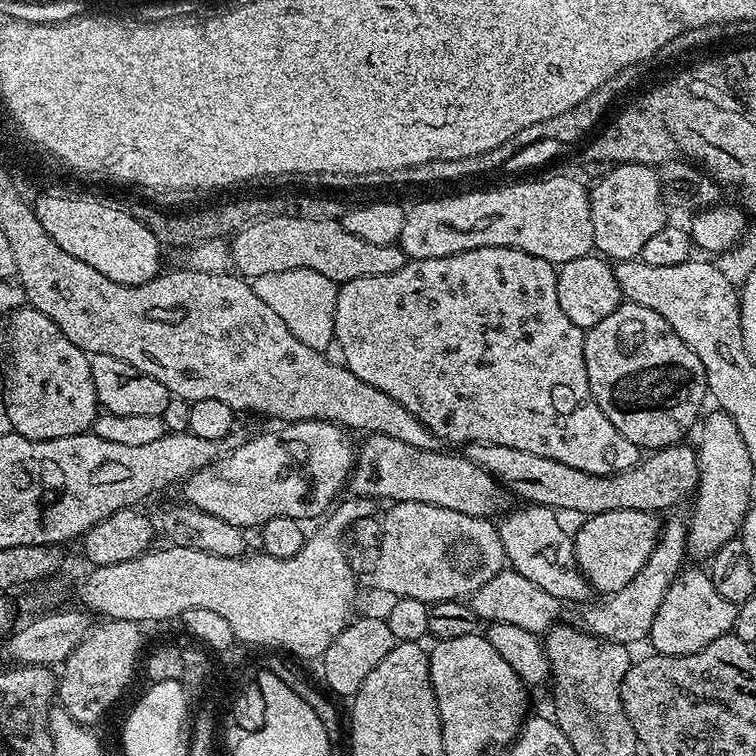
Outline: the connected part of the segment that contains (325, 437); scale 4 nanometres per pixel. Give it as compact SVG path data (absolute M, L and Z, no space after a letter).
M294 420L273 428L276 428L273 432L264 432L238 445L229 456L217 455L214 462L202 466L202 470L188 477L182 484L183 499L198 510L240 529L259 529L270 522L270 518L294 518L309 522L315 516L323 517L337 503L341 495L339 492L343 488L345 491L352 475L353 437L340 425L325 420Z

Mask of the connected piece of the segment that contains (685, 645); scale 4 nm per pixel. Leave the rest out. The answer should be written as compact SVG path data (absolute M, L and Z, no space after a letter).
M685 567L676 575L662 598L662 606L658 606L658 614L654 614L654 626L650 633L653 653L661 656L694 654L710 646L714 638L722 638L733 631L737 605L726 602L726 598L714 590L714 582L703 567L692 567L696 568Z

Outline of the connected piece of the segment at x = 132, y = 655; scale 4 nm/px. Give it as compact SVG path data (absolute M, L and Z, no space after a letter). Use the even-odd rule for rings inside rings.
M105 619L78 642L58 672L58 704L60 700L59 707L68 712L70 718L85 726L96 726L107 714L108 707L123 694L132 675L138 672L136 663L139 665L142 660L140 647L144 644L144 636L140 628L134 620Z

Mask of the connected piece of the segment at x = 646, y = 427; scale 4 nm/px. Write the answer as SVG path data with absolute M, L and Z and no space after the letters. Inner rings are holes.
M621 302L614 314L602 318L598 326L585 331L584 365L594 402L598 402L602 414L610 418L618 434L630 438L637 448L655 450L681 443L684 435L692 427L697 427L702 416L700 407L708 396L706 370L702 366L702 358L698 358L698 354L694 354L678 334L674 334L670 322L666 322L662 314L654 314L654 310L641 304Z

